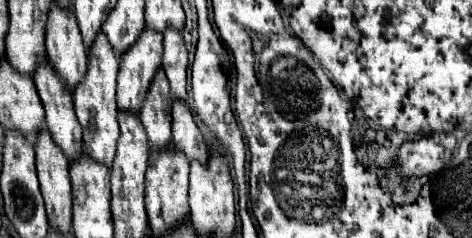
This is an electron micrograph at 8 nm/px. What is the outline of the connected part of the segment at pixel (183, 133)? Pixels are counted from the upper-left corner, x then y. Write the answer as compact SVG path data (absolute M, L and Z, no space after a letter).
M173 102L173 144L187 154L189 160L207 162L207 144L193 120L187 102Z

